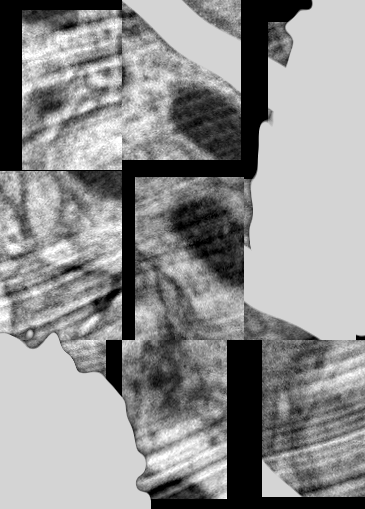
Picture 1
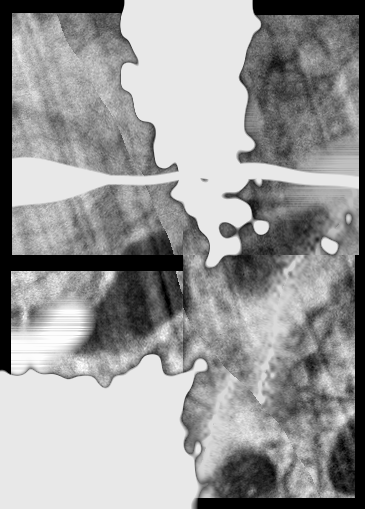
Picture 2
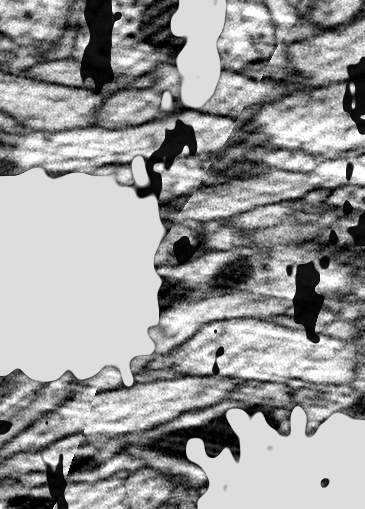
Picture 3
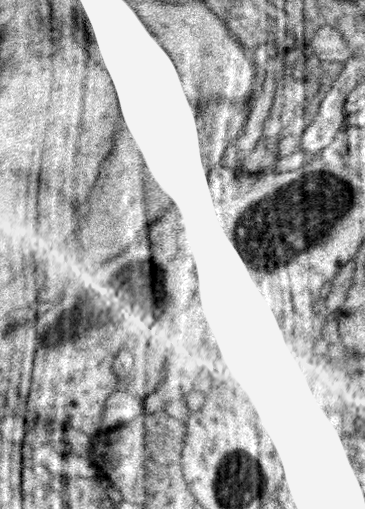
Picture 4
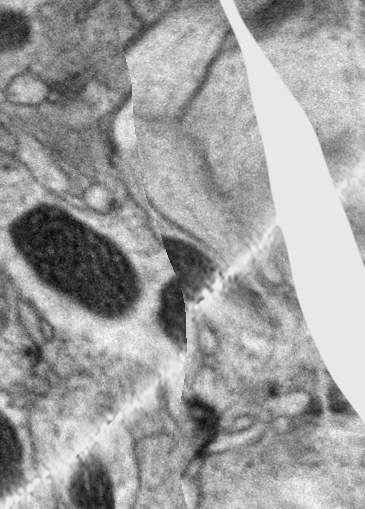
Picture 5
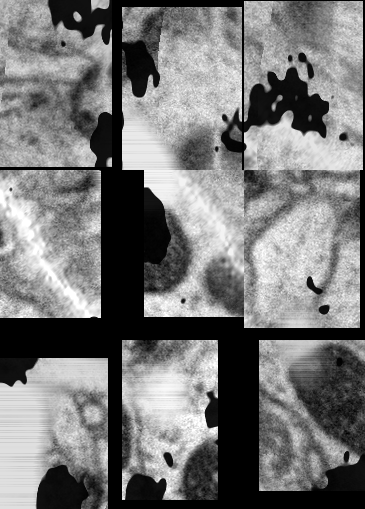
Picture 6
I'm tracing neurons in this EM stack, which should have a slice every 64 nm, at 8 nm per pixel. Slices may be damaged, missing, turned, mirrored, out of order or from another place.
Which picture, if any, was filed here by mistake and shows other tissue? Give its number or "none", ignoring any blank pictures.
3

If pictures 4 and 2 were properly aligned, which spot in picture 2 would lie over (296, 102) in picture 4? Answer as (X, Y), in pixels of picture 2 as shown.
(281, 119)

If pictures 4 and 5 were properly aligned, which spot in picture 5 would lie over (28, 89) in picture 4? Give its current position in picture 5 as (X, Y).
(349, 57)

